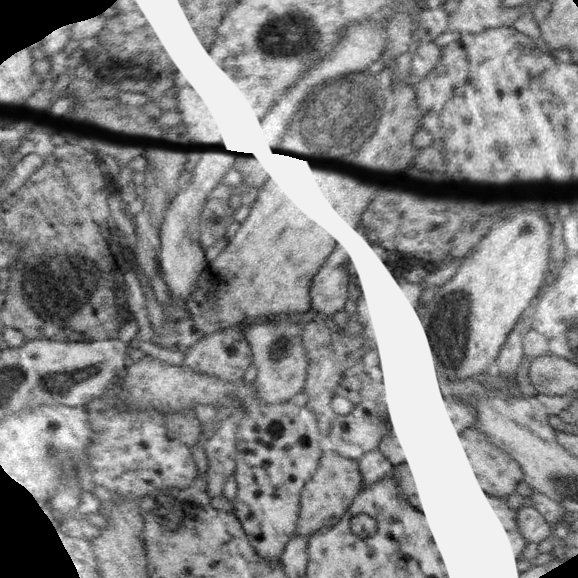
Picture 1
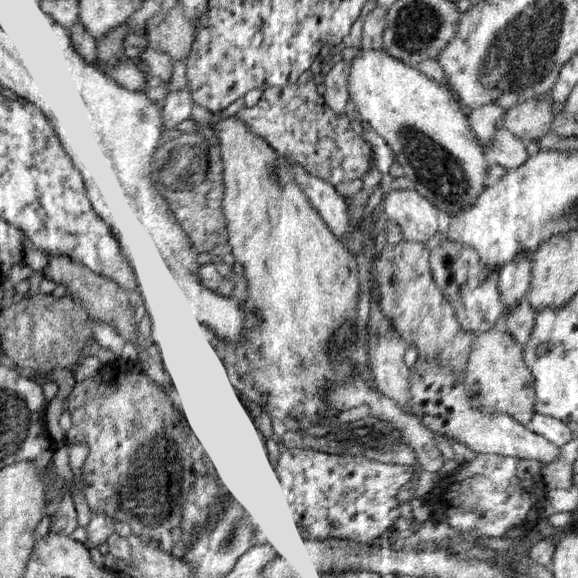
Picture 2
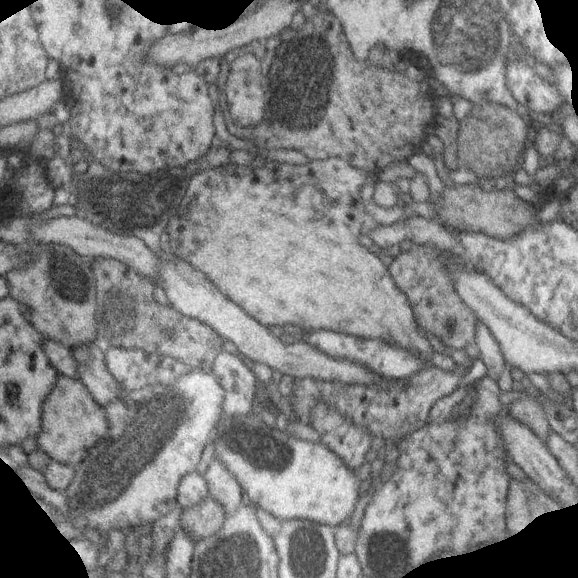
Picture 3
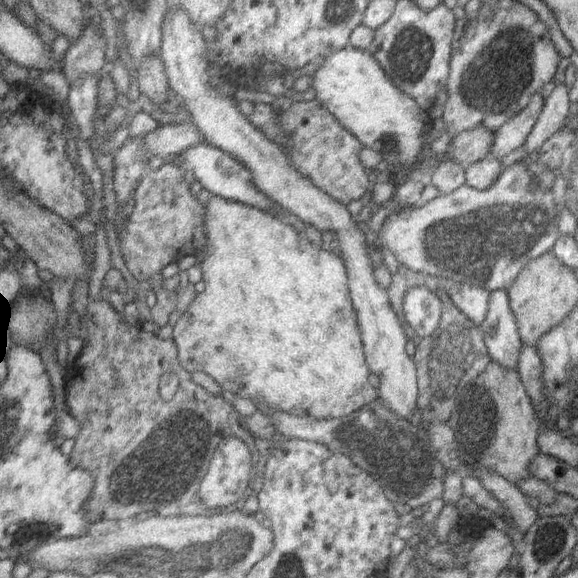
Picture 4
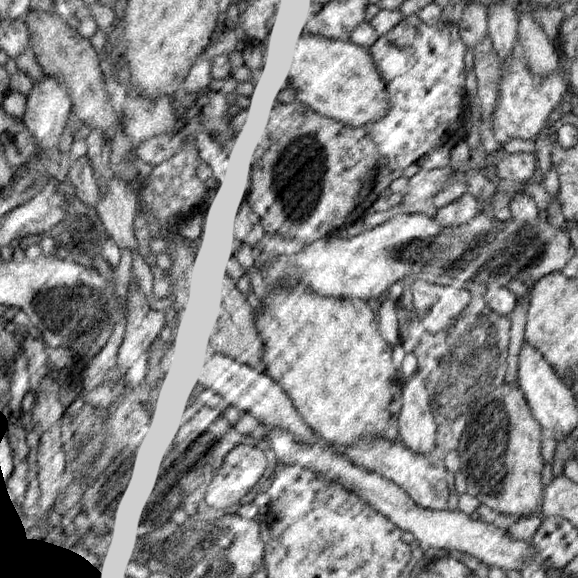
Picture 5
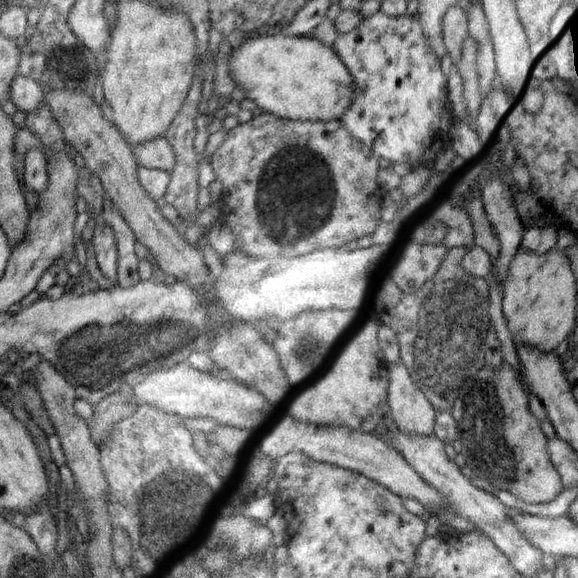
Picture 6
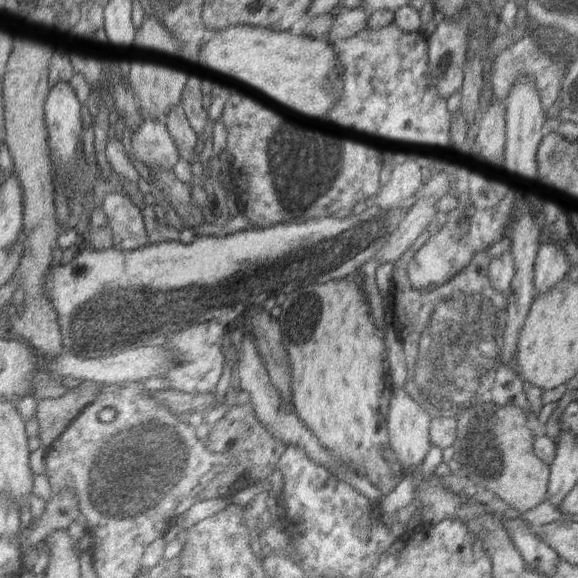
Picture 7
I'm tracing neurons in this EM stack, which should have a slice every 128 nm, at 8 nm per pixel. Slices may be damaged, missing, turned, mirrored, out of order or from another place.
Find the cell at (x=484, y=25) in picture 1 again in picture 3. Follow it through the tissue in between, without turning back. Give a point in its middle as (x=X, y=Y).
(x=526, y=409)

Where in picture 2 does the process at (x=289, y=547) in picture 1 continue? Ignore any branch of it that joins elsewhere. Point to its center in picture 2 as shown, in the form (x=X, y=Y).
(x=556, y=432)

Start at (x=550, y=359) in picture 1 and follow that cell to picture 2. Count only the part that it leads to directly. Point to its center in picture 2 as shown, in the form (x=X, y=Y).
(x=530, y=123)

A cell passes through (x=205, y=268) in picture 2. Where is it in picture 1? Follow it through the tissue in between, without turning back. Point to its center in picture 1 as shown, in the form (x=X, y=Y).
(x=215, y=218)

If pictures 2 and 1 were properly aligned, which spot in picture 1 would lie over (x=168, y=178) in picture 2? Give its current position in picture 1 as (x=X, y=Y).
(x=323, y=113)

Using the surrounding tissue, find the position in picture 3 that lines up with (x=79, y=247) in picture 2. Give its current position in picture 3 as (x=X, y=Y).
(x=488, y=236)

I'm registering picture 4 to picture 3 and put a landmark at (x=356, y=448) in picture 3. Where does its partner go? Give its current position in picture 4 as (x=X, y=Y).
(x=318, y=112)

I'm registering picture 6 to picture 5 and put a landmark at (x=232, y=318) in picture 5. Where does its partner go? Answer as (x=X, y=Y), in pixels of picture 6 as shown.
(x=227, y=342)

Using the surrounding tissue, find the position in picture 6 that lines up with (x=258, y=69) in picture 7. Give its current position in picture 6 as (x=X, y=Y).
(x=267, y=65)

